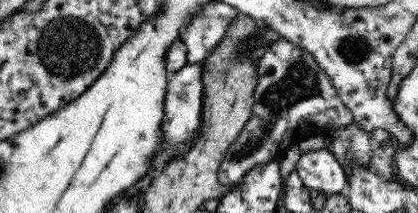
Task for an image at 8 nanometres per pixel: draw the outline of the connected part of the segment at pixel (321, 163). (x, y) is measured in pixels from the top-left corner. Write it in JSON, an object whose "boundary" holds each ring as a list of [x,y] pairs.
{"boundary":[[[327,148],[302,153],[296,171],[303,185],[327,197],[343,193],[348,186],[347,174]]]}

